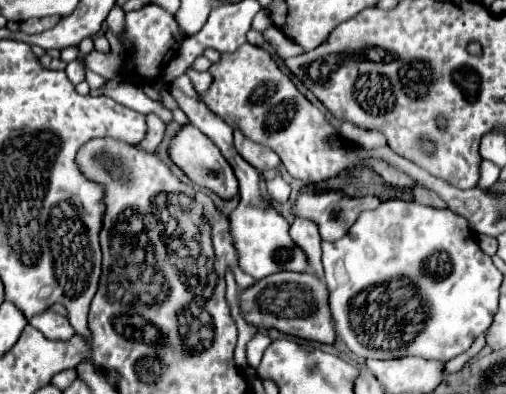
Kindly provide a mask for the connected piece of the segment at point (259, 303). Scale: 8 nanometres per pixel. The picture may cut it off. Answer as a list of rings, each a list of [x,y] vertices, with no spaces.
[[[278,272],[262,278],[256,286],[240,294],[244,318],[256,326],[276,328],[284,334],[292,334],[304,340],[316,340],[334,344],[338,340],[334,330],[334,318],[328,304],[328,288],[314,272]]]

